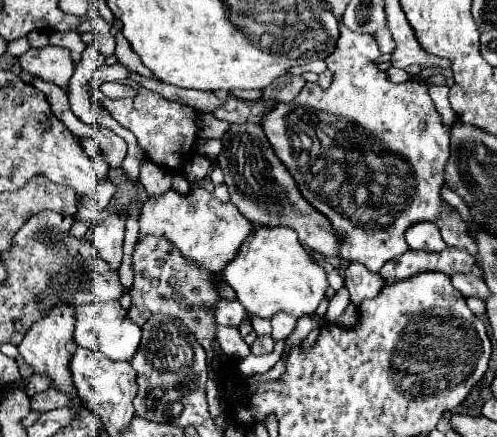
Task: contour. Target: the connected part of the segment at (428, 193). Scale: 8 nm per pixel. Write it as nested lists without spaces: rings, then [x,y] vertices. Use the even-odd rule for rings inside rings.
[[[340,25],[340,29],[342,29],[342,31],[340,31],[340,39],[338,39],[336,51],[326,59],[326,65],[328,65],[330,71],[334,73],[334,79],[332,79],[330,89],[320,89],[318,85],[306,83],[304,89],[300,91],[300,95],[298,95],[294,101],[274,105],[274,109],[262,117],[262,123],[260,123],[260,125],[262,125],[262,129],[264,129],[264,133],[266,133],[268,141],[270,141],[270,145],[272,145],[272,149],[274,149],[274,153],[276,153],[278,159],[286,165],[286,169],[290,171],[290,175],[294,177],[294,181],[298,183],[302,195],[304,195],[320,213],[324,213],[324,215],[330,219],[330,223],[334,225],[338,237],[342,239],[340,255],[342,255],[344,259],[348,259],[348,261],[356,261],[356,263],[366,265],[370,271],[378,271],[378,269],[382,269],[382,265],[386,265],[386,261],[392,261],[394,257],[400,257],[402,253],[406,253],[406,251],[410,249],[410,247],[406,245],[406,229],[408,229],[410,225],[416,225],[416,223],[420,223],[420,221],[438,221],[438,217],[442,215],[442,209],[454,209],[452,205],[448,205],[448,203],[442,199],[442,193],[440,193],[442,187],[444,187],[444,165],[446,165],[446,161],[450,159],[450,129],[452,129],[452,127],[446,125],[446,123],[440,119],[440,115],[438,115],[438,111],[436,111],[436,107],[434,107],[434,103],[432,103],[432,99],[430,99],[430,95],[428,95],[428,87],[430,87],[430,85],[440,85],[440,83],[446,85],[446,79],[444,79],[442,75],[432,75],[432,77],[428,77],[426,81],[420,81],[420,83],[418,83],[418,81],[406,81],[406,83],[402,83],[402,85],[396,85],[396,83],[392,83],[392,81],[388,79],[388,73],[382,71],[382,69],[378,67],[378,65],[380,65],[378,57],[382,55],[382,51],[380,51],[376,39],[374,39],[372,35],[354,33],[354,31],[350,31],[348,27],[344,27],[344,25]],[[300,157],[306,157],[306,165],[304,165],[306,169],[304,169],[304,171],[302,171],[302,161],[300,161]]]

